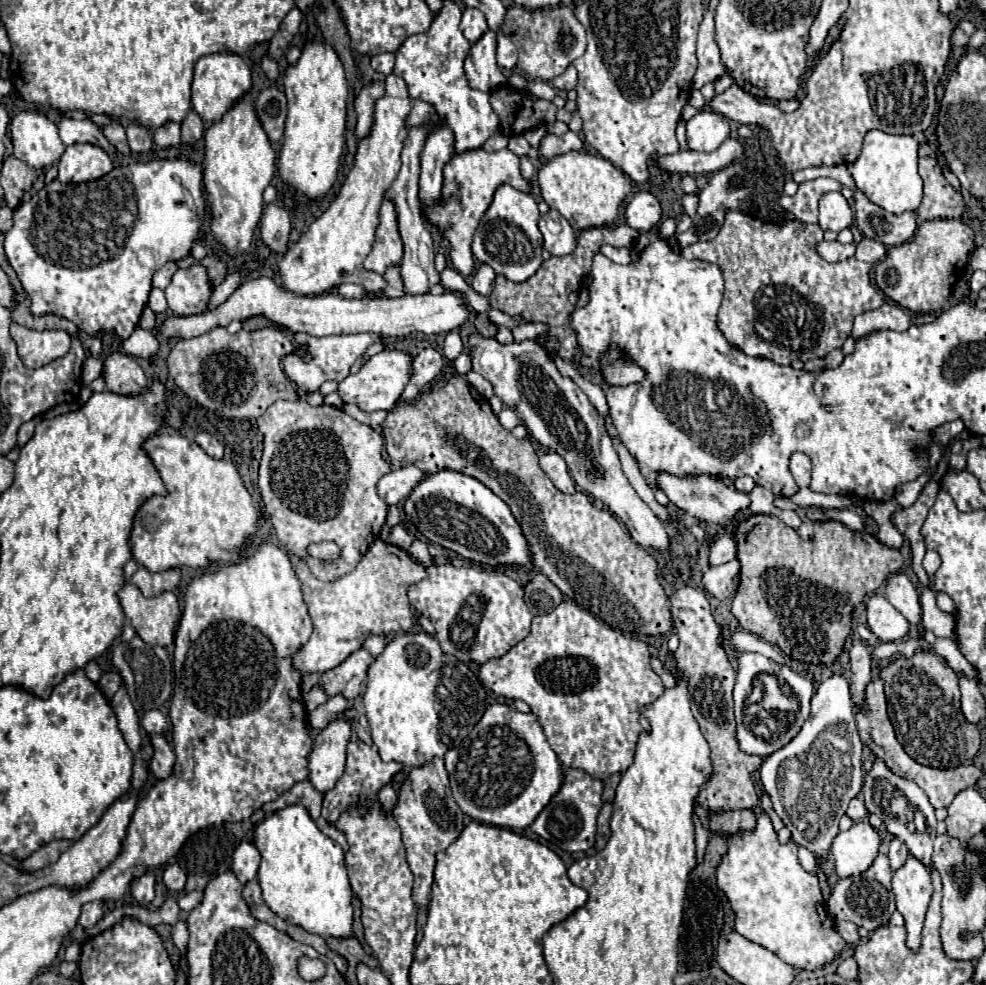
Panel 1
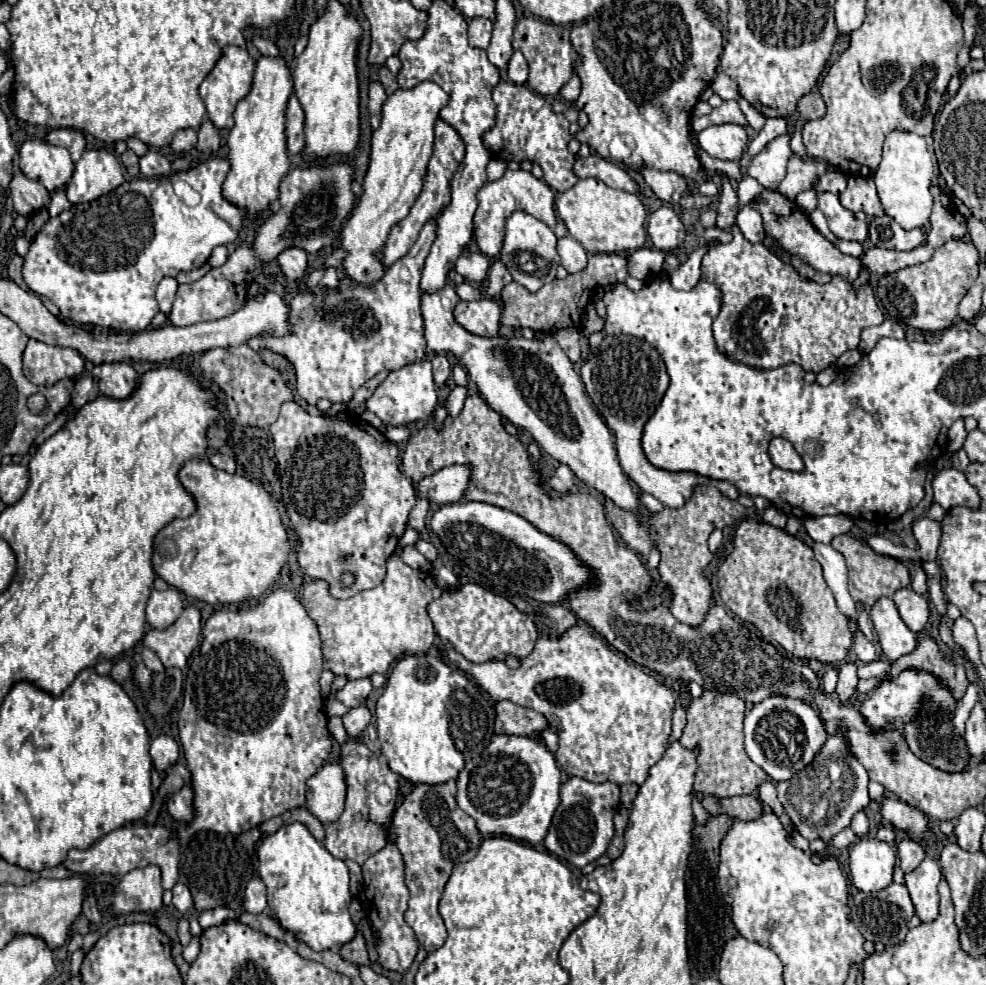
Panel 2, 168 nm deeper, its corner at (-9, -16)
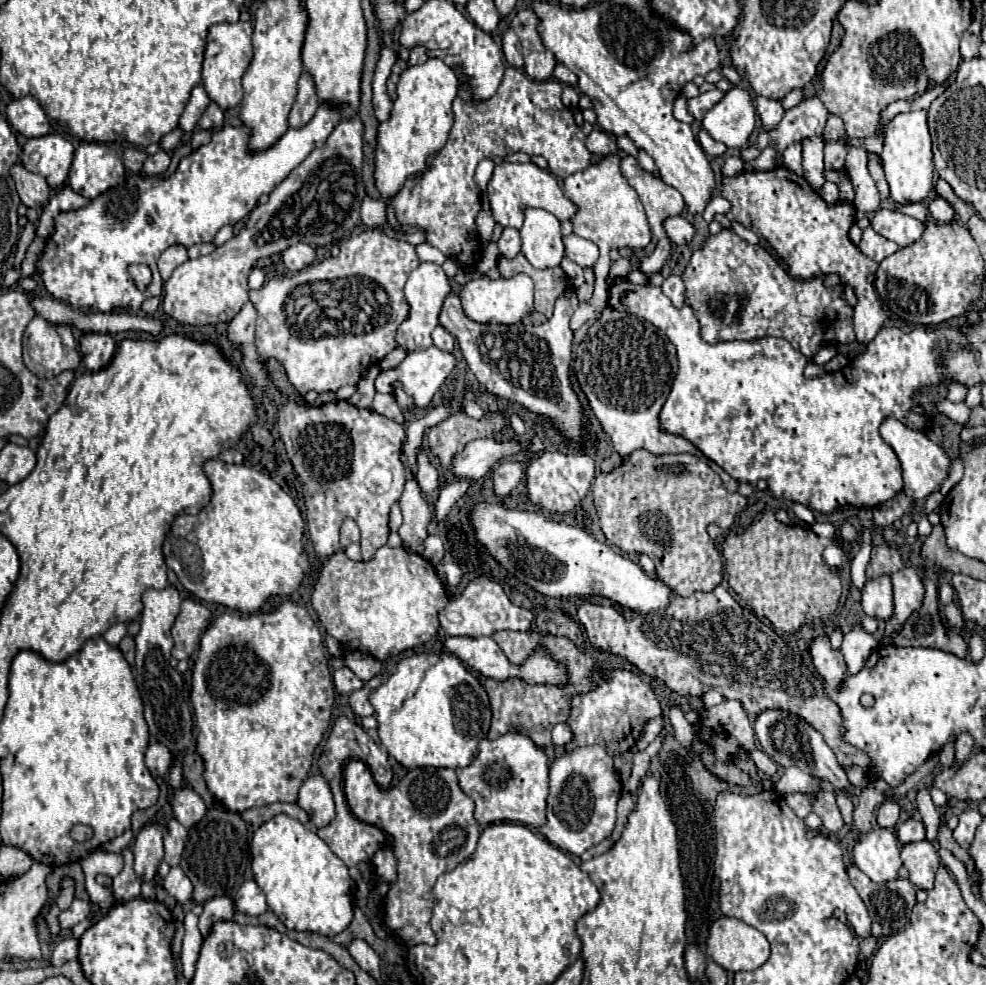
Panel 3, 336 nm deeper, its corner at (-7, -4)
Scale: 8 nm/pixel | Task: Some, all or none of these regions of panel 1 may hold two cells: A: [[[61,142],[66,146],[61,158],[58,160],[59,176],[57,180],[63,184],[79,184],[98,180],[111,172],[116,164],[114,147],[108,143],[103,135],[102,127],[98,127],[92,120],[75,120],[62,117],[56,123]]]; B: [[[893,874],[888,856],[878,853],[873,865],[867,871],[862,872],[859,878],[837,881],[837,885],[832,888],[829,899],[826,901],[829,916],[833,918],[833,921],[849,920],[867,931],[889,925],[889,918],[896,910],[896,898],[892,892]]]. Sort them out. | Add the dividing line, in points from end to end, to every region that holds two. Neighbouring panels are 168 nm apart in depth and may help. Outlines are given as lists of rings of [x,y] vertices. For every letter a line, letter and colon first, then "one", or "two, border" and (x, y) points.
A: two, border (66, 146), (78, 142), (98, 144), (114, 159)
B: one

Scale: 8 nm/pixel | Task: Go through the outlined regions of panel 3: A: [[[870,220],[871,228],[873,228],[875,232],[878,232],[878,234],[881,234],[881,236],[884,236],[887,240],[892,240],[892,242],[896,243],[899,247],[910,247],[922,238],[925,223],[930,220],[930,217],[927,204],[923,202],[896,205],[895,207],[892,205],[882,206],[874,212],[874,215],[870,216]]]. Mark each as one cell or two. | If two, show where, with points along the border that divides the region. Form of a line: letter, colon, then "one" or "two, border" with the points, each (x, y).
A: two, border (894, 207), (909, 215), (924, 223)

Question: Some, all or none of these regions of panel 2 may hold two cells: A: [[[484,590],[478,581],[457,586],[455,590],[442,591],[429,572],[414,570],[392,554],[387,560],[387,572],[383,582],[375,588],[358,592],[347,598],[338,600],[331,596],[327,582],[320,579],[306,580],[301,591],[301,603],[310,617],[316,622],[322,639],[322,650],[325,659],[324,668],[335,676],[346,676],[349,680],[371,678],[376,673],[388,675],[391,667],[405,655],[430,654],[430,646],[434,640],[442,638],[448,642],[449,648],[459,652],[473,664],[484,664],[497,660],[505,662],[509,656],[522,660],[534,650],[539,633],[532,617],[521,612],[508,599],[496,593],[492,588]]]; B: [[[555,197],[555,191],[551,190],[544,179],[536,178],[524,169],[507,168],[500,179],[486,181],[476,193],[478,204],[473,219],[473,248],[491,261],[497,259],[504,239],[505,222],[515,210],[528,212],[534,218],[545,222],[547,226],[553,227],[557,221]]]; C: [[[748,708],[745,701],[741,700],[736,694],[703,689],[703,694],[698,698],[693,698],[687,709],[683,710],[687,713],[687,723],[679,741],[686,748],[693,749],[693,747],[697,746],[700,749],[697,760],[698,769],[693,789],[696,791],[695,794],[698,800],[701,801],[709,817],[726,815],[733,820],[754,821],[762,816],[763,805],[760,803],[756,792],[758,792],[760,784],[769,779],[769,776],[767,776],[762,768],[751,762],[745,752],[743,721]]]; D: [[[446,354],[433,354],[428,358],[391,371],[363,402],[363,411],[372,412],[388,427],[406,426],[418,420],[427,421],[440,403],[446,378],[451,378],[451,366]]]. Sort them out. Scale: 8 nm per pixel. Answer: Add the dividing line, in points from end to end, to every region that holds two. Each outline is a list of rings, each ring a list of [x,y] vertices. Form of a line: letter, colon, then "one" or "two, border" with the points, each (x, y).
A: two, border (442, 591), (426, 607), (427, 616), (432, 623), (437, 637)
B: one
C: two, border (755, 794), (734, 795), (722, 799), (706, 796), (701, 801)
D: two, border (430, 357), (432, 379), (435, 387), (441, 392)

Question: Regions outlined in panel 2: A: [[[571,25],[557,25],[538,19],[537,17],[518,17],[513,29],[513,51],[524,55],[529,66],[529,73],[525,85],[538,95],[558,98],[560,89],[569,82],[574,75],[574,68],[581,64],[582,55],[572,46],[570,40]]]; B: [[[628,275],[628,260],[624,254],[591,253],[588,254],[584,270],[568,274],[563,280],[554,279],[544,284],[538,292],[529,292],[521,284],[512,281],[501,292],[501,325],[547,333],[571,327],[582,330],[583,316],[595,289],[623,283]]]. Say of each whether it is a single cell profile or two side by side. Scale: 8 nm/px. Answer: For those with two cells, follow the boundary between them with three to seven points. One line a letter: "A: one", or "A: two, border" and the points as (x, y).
A: one
B: one

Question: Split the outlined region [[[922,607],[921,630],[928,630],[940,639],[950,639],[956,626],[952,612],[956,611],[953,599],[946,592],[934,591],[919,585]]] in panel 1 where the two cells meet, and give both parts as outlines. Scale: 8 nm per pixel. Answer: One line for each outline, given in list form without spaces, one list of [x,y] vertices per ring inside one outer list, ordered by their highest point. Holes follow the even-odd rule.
[[[919,585],[922,607],[921,630],[928,630],[940,639],[950,639],[956,626],[953,614],[945,613],[936,605],[936,591]]]
[[[936,591],[936,605],[945,613],[951,614],[956,611],[953,599],[949,597],[946,592]]]

